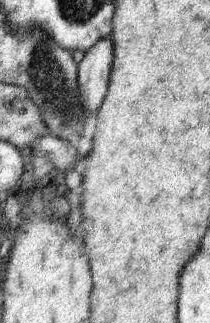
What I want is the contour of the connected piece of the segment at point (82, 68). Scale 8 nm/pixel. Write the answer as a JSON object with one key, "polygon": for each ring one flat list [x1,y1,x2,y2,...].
{"polygon":[[109,36,90,48,76,66,82,108,91,115,97,114,105,98,113,57,113,43]]}

